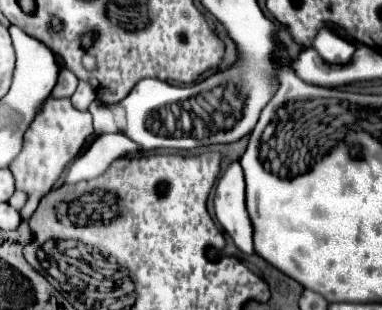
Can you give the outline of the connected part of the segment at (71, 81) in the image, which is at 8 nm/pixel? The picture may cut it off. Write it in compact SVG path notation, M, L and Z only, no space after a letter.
M61 69L59 71L59 79L57 85L53 87L53 97L71 97L77 89L77 77L73 75L73 71L69 69Z

